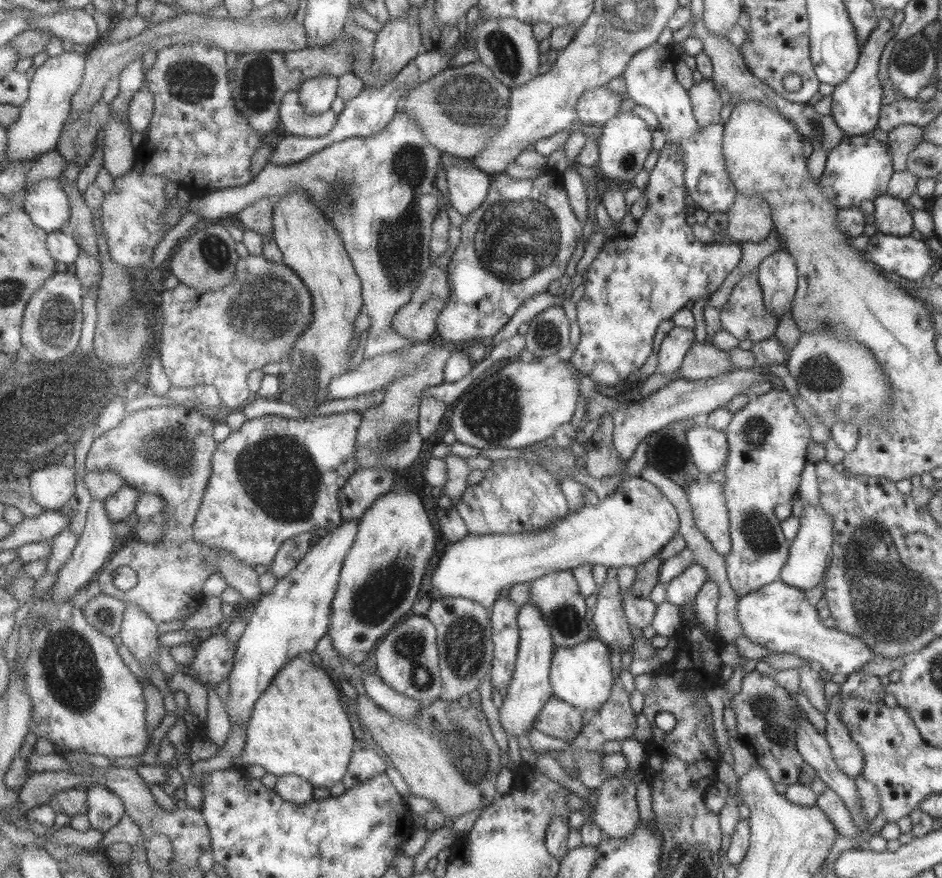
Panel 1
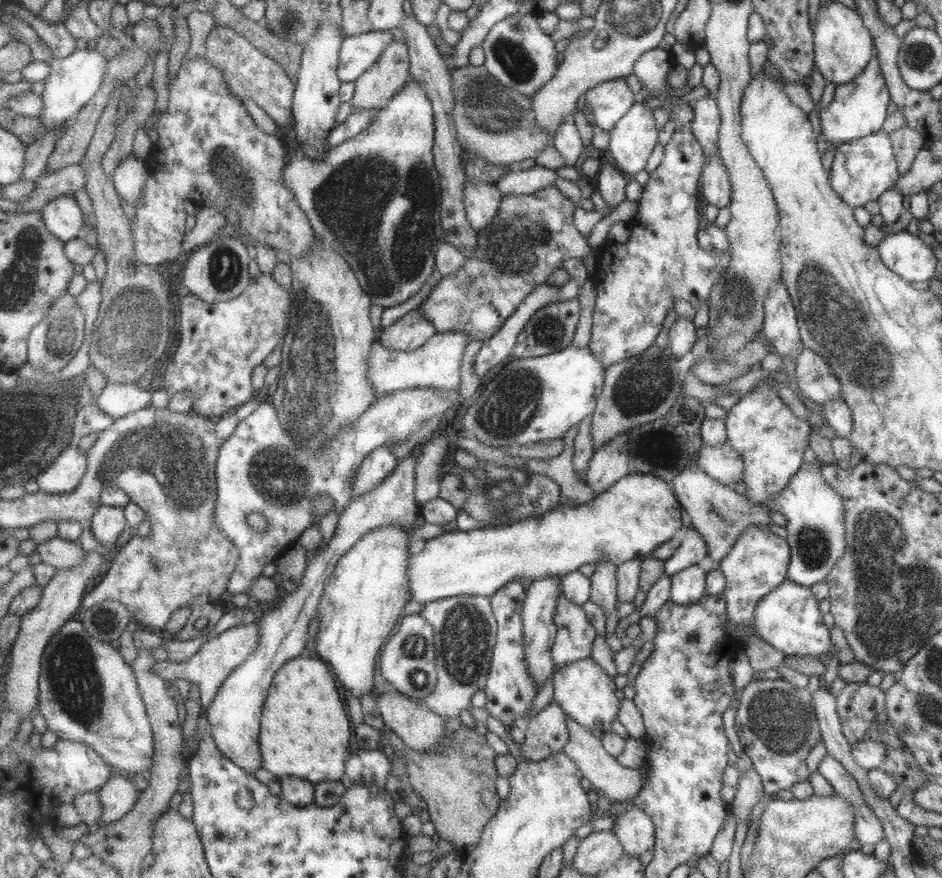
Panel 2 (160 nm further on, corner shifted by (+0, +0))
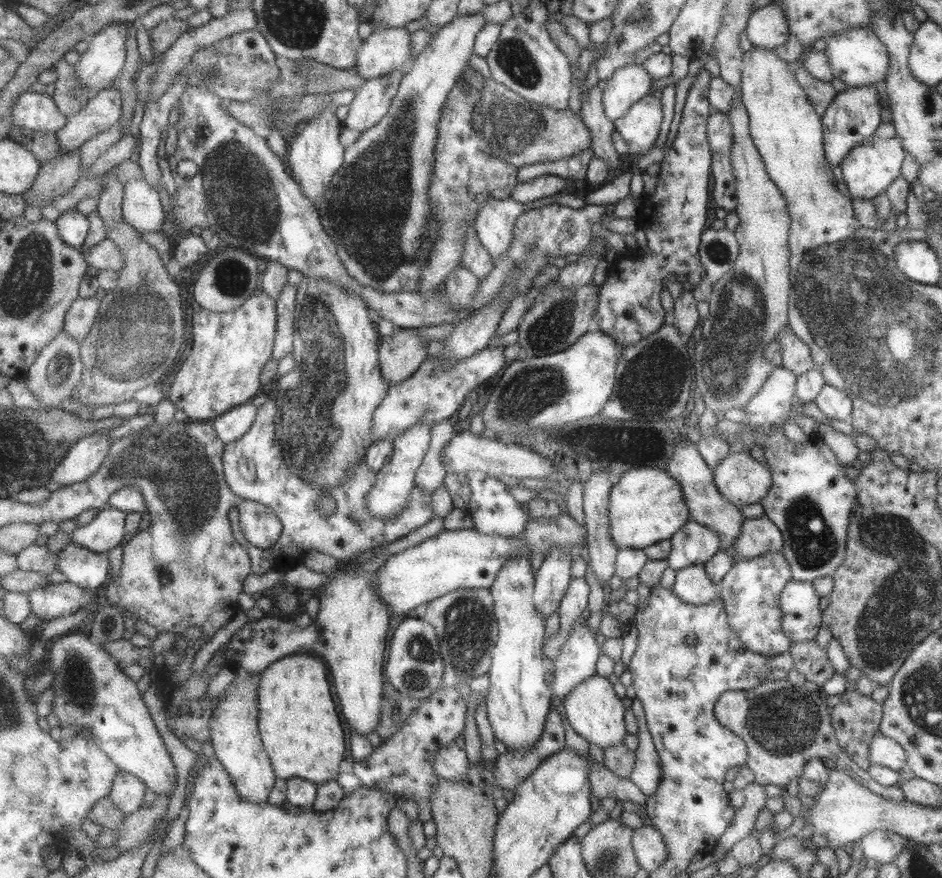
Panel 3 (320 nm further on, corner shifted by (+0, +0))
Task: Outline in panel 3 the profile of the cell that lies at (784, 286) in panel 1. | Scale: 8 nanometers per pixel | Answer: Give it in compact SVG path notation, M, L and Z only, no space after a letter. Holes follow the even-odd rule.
M784 326L775 341L782 348L781 366L791 370L796 376L814 368L809 347L792 334L788 326Z

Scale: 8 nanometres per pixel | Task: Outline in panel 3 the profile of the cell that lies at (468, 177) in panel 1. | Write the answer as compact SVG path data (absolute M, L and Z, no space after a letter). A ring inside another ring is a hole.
M547 196L525 204L515 202L511 197L501 200L488 200L478 206L478 213L473 220L477 240L487 250L492 261L509 251L513 241L516 218L530 208L557 202L558 196Z

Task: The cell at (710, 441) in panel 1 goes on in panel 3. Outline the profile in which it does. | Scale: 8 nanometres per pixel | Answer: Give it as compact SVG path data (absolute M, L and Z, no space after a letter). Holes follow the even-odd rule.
M728 451L727 456L714 468L712 478L719 494L729 504L742 508L748 504L757 504L767 496L772 487L772 478L767 468L753 459L747 452Z

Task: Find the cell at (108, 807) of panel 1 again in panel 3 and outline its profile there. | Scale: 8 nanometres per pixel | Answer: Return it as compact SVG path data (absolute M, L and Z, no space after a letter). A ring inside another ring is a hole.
M121 771L114 781L109 797L126 815L142 809L145 803L145 794L148 786L137 776Z

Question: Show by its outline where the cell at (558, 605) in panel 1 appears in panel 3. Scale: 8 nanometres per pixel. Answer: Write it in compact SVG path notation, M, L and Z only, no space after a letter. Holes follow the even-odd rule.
M578 616L567 640L552 661L555 670L550 693L553 692L556 698L562 700L580 682L596 673L600 647L597 647L593 635L585 628L585 620Z

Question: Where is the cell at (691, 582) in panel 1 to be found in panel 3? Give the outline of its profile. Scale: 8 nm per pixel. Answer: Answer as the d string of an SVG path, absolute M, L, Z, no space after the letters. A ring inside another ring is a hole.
M703 563L681 567L675 573L670 589L681 602L699 606L720 598L719 585L705 572Z

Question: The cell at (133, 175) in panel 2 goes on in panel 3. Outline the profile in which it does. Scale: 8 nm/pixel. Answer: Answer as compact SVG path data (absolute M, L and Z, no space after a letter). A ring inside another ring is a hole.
M144 176L129 180L125 188L124 220L132 224L139 233L159 233L166 223L167 215L161 192L153 188Z

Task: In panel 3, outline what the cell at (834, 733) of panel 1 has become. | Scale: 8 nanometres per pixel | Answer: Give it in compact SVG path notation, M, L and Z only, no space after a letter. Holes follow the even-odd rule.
M881 734L875 735L869 743L867 760L869 760L870 765L885 766L897 772L906 767L906 754L903 748Z

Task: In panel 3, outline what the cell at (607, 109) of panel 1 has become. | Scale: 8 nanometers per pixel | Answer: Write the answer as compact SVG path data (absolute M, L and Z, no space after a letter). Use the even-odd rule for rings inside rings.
M633 62L616 68L601 84L605 116L613 123L625 116L632 104L641 100L651 90L652 78L641 66Z

